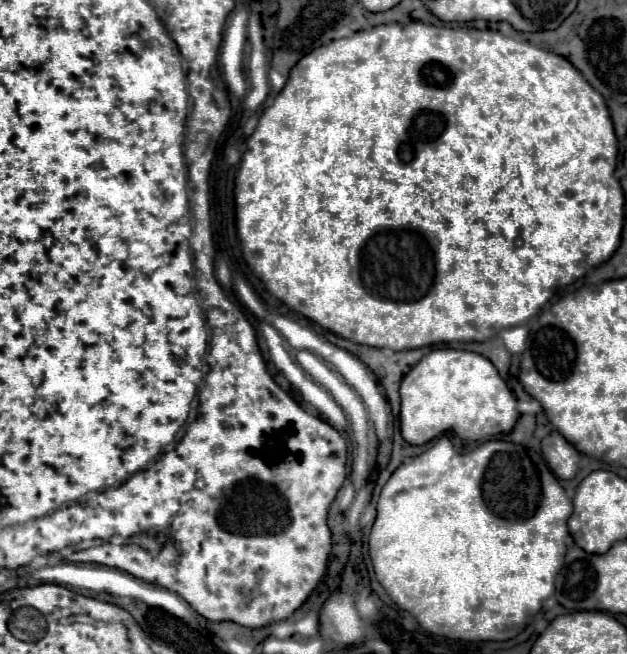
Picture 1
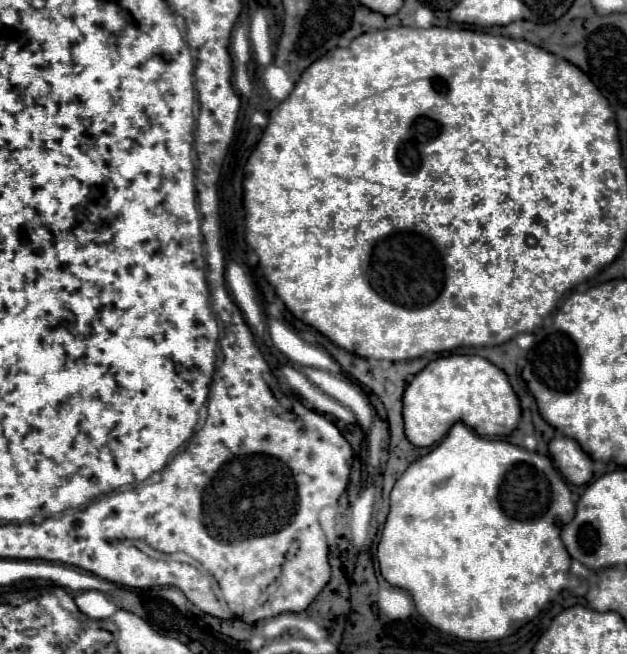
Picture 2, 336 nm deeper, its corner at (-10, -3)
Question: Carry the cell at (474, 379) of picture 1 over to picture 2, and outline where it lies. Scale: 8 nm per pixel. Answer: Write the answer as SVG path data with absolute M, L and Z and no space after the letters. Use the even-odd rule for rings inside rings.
M448 355L428 363L404 391L406 437L416 447L430 447L454 423L466 423L482 437L506 437L520 421L520 403L502 369L478 355Z

